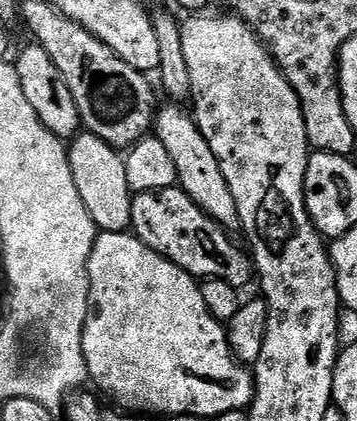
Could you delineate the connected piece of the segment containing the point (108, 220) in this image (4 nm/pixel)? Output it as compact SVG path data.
M82 132L72 139L68 147L71 176L75 176L75 188L83 200L83 208L97 225L98 231L119 234L132 227L131 204L135 197L127 184L127 168L124 157L111 144L99 140L99 136Z

